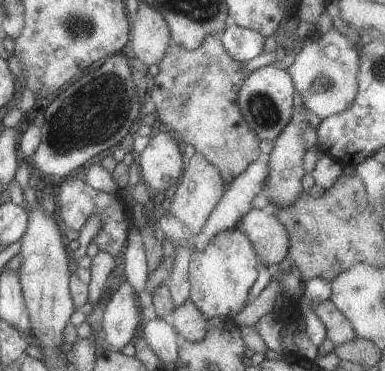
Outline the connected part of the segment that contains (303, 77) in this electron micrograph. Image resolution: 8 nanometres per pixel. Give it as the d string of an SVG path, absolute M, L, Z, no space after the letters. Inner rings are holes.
M334 28L322 36L314 34L307 38L293 63L286 69L302 105L320 120L345 111L355 99L359 73L358 46L359 44L352 44ZM317 77L327 77L331 86L318 93L311 91L312 80Z

